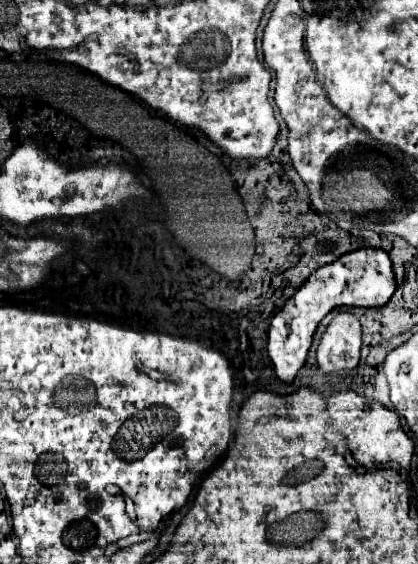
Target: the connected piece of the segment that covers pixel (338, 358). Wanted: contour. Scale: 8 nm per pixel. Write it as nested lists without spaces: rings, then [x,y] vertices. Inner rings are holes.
[[[340,312],[326,328],[318,346],[318,366],[322,372],[352,370],[358,366],[362,346],[362,326],[350,312]]]

